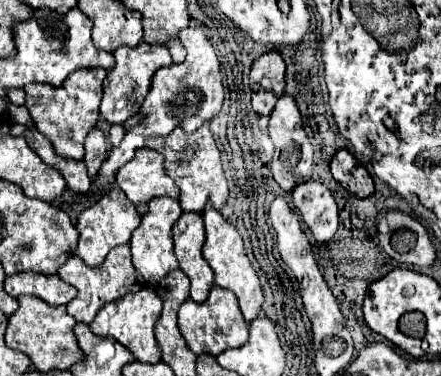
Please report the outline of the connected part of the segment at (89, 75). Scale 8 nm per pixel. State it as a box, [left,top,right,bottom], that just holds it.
[25,69,105,159]

